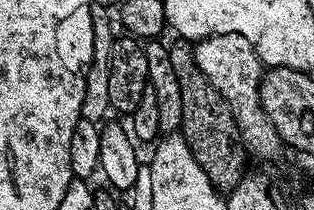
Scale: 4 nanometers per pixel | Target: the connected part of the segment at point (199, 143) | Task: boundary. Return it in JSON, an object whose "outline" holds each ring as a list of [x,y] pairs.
{"outline":[[[178,37],[177,42],[168,43],[171,65],[175,67],[175,76],[179,80],[179,96],[183,96],[183,120],[180,137],[191,148],[191,156],[207,172],[211,184],[222,192],[234,190],[247,173],[245,158],[247,151],[241,142],[241,133],[235,116],[225,102],[225,97],[203,76],[199,64],[195,64],[194,43],[188,38]]]}

